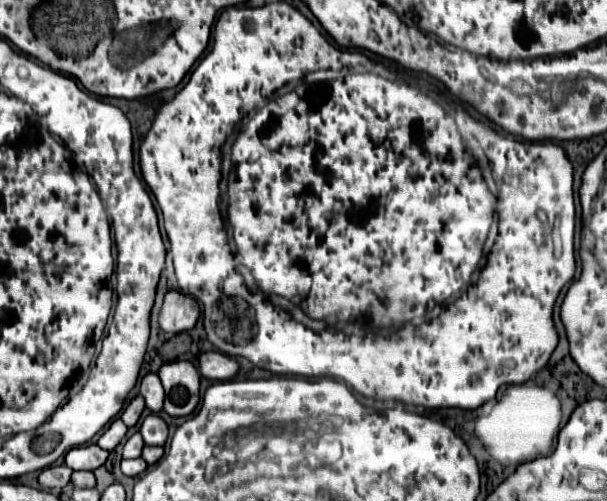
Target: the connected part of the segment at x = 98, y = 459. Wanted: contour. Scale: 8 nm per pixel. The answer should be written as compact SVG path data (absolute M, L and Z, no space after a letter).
M81 445L65 455L65 465L73 471L95 471L107 461L107 455L109 453L99 445Z

